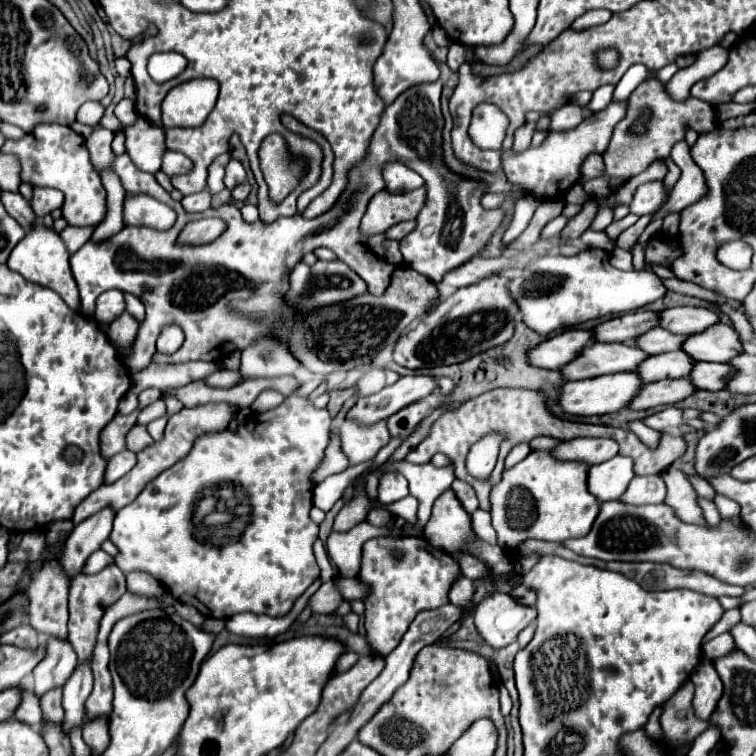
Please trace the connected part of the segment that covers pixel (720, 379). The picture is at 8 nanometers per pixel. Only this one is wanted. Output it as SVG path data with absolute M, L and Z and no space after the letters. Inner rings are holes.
M695 363L689 379L691 383L695 383L697 389L721 391L731 375L733 367L729 367L727 363Z

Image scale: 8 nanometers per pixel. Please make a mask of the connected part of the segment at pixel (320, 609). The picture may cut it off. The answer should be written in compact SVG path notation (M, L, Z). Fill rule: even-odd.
M327 581L319 587L319 591L309 599L309 609L313 613L331 613L339 607L339 603L343 601L341 593L335 589L333 581Z

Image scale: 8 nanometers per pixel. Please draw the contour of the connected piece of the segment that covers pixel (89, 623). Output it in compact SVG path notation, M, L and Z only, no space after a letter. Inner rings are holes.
M115 563L107 565L103 571L95 575L77 575L71 579L69 587L69 641L73 649L77 651L79 661L85 661L91 657L93 647L95 647L95 637L99 629L99 619L105 611L105 607L113 605L123 593L125 593L125 573L119 571Z

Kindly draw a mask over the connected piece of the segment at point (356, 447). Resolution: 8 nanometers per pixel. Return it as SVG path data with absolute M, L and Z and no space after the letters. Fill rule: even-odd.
M347 419L339 427L339 441L341 451L347 453L349 465L359 465L365 461L371 461L381 447L385 447L387 441L391 441L391 435L385 427L385 421L379 421L371 427L359 427L357 423L349 423Z

